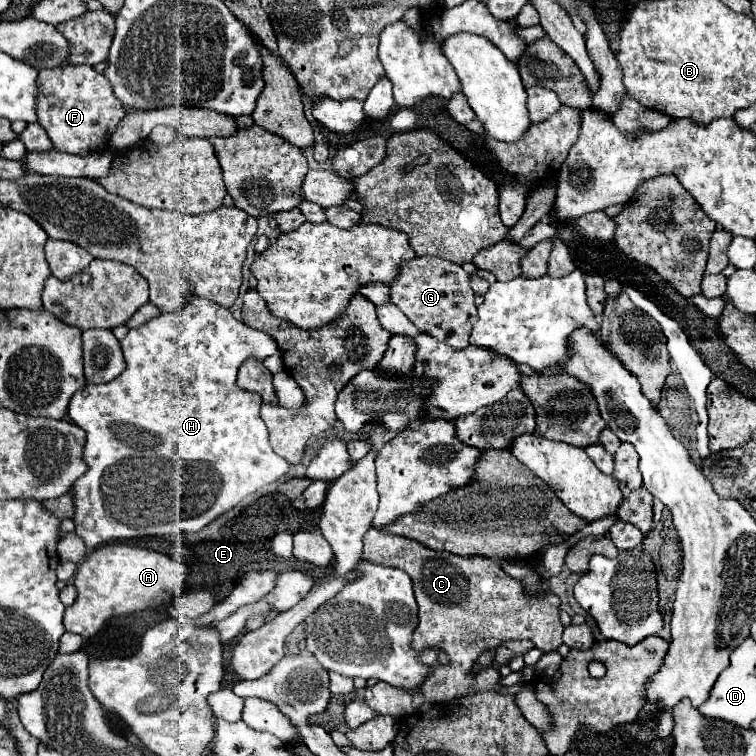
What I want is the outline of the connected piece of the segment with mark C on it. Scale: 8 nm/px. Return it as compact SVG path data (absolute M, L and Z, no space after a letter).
M370 528L362 542L364 542L362 556L360 556L362 560L382 564L382 566L402 568L406 574L410 574L414 582L414 594L418 602L418 626L412 636L412 648L420 651L426 646L438 646L442 652L450 656L450 664L436 668L436 674L432 674L430 680L426 678L426 682L422 684L422 694L426 696L426 700L440 704L464 696L466 690L501 690L502 686L498 683L501 675L496 665L493 664L490 668L482 670L476 678L472 678L470 672L482 652L494 650L496 646L500 646L510 638L532 638L536 648L542 648L542 652L558 650L558 646L562 644L564 626L558 616L560 600L550 592L542 592L542 600L526 600L526 596L522 596L522 588L518 588L518 580L508 576L496 560L480 558L480 556L462 558L450 552L436 552L430 548L426 550L426 546L416 544L416 540L394 536L382 532L380 528Z

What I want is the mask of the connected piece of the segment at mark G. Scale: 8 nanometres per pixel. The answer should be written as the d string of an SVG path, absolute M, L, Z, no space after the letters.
M414 256L400 264L398 276L390 282L390 300L420 332L426 332L452 348L466 348L470 344L468 338L478 314L470 276L462 266L438 256Z

